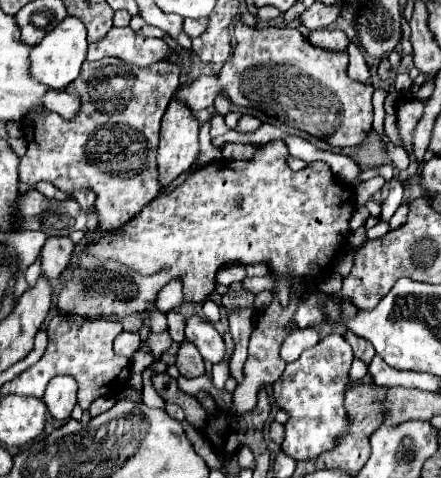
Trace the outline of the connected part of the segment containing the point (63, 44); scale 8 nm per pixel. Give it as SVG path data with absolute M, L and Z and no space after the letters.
M66 16L40 44L34 46L34 50L30 52L30 62L32 62L32 76L50 86L50 88L66 88L78 74L80 74L80 66L86 60L86 28L82 24L82 20L78 20L76 16Z

